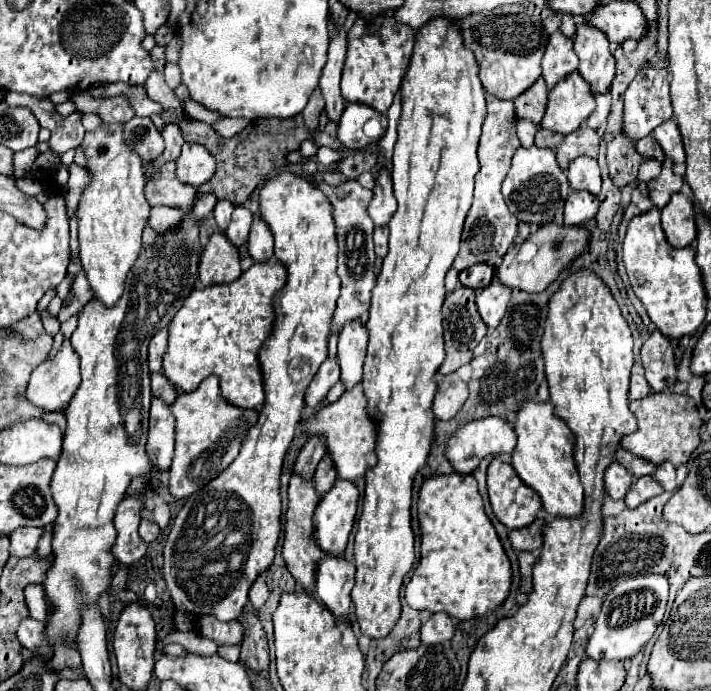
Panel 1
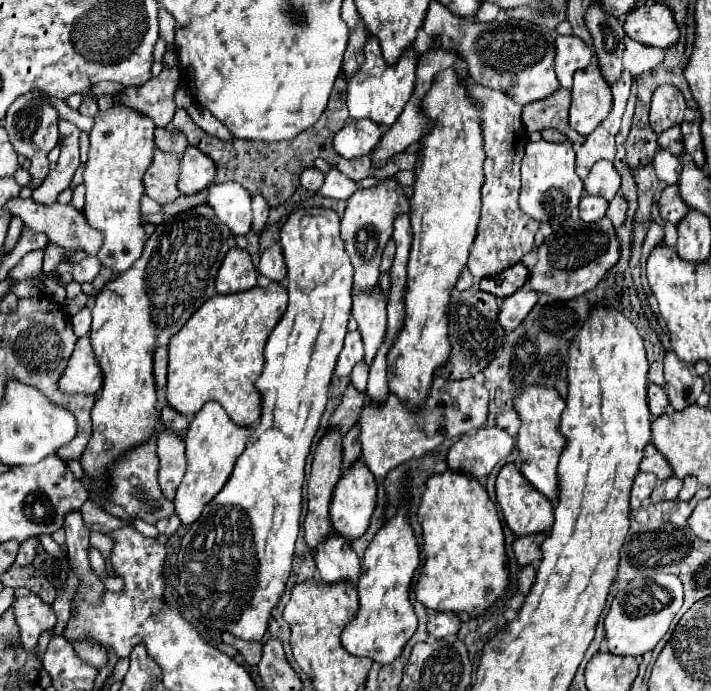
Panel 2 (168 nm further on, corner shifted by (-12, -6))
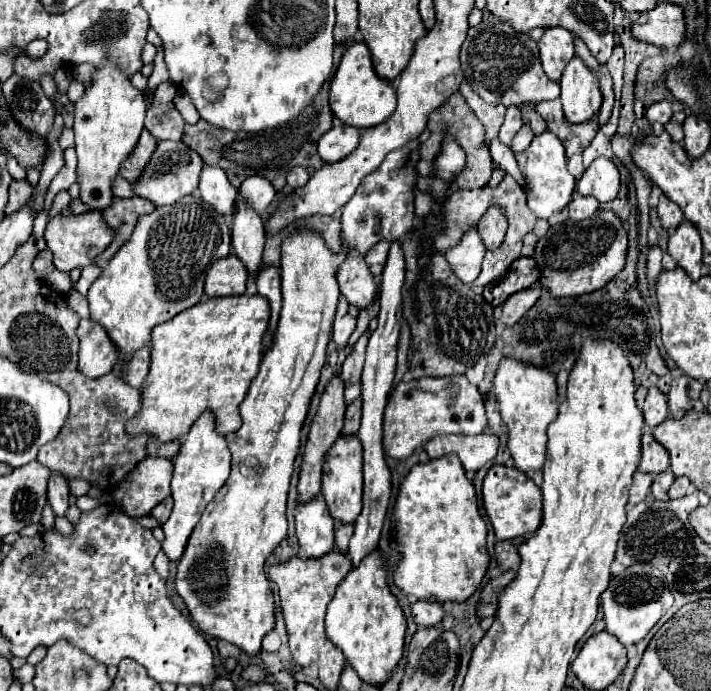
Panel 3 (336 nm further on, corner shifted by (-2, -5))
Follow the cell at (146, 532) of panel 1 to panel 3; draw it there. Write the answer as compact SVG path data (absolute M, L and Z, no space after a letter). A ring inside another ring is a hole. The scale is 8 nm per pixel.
M168 496L168 498L164 498L154 510L152 510L152 516L156 518L156 520L160 520L162 524L168 520L168 516L170 516L170 512L172 512L172 504L174 504L174 500L172 500L172 496Z

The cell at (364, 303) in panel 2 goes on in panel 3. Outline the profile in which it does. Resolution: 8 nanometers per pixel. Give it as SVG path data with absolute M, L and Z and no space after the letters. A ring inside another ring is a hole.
M352 250L350 254L346 254L342 266L338 266L336 280L338 280L340 292L348 298L352 306L358 306L358 308L372 304L378 292L378 284L370 274L364 262L364 256L358 254L358 250Z

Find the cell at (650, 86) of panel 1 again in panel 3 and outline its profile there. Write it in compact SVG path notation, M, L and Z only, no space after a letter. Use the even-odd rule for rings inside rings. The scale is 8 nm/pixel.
M666 100L654 102L652 106L648 106L646 116L648 116L650 122L662 122L662 124L666 124L666 122L672 118L672 106L670 106L670 102L666 102Z

